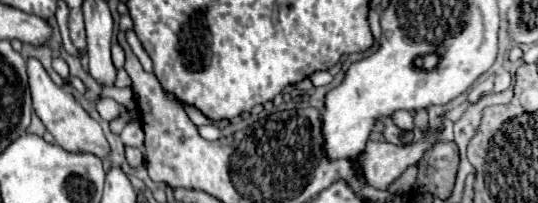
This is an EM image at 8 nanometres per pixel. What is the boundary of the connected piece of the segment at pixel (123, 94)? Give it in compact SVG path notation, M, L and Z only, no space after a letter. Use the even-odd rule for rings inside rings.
M103 87L98 99L103 97L115 99L118 103L130 111L137 108L137 101L131 87Z

